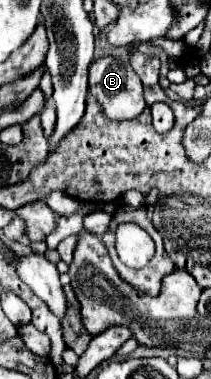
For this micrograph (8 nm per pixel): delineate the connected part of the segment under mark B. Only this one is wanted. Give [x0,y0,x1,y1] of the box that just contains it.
[90,51,146,119]

